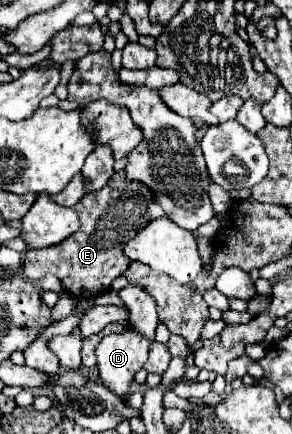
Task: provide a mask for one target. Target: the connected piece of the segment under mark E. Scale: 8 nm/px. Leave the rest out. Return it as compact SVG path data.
M124 171L114 173L110 177L110 181L102 189L98 189L96 193L86 193L78 201L78 205L74 205L74 211L80 215L80 229L74 235L70 235L66 241L62 241L62 243L58 243L54 247L36 249L36 251L28 249L24 253L24 275L30 281L38 281L46 273L52 273L62 281L64 289L70 295L74 295L76 299L90 299L90 297L96 297L96 295L108 291L112 281L116 277L120 277L130 265L130 259L122 253L126 241L130 241L138 233L138 229L144 229L150 221L166 217L166 213L162 211L158 201L154 201L154 191L146 189L144 183L128 183Z

